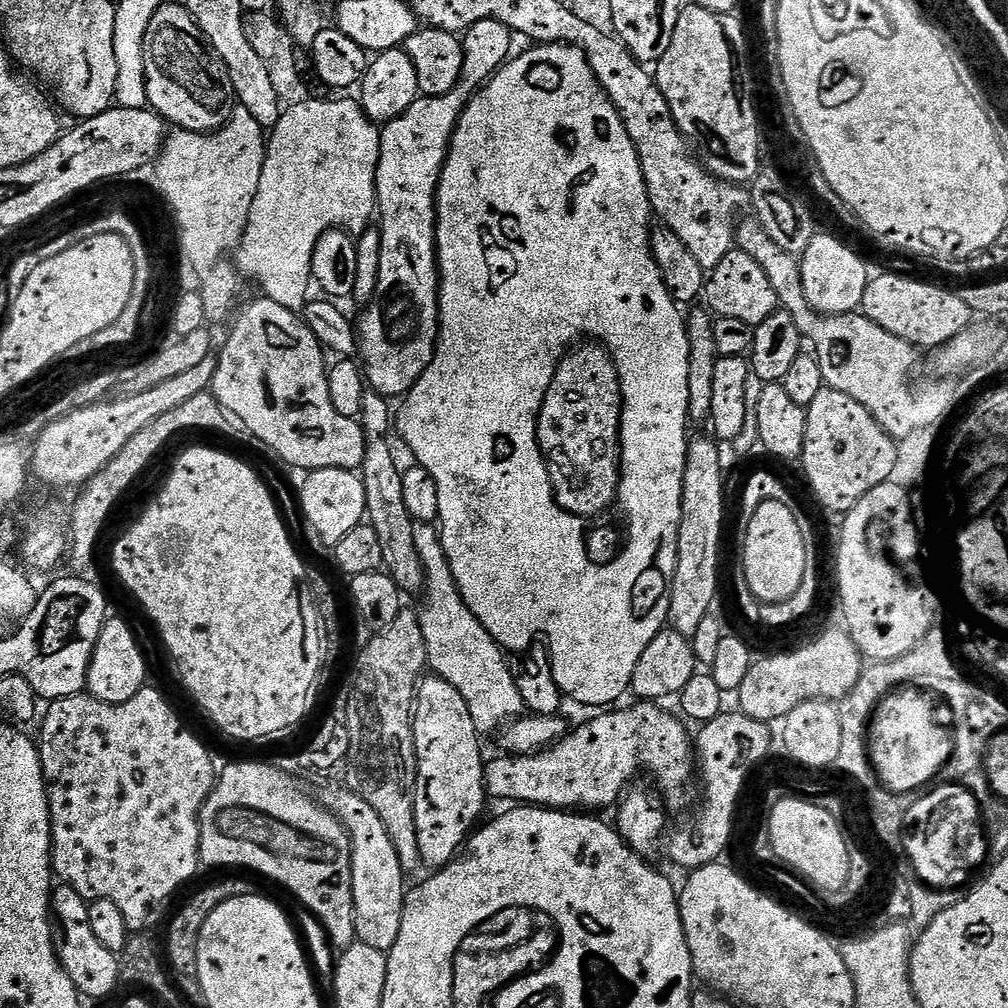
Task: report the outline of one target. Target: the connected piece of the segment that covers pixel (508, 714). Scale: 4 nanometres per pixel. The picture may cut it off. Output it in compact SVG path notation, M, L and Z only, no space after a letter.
M417 523L414 546L418 548L418 558L422 558L424 567L424 601L418 604L418 611L422 638L426 638L428 668L450 682L458 694L462 694L466 707L470 709L470 718L474 718L474 726L481 734L499 733L505 724L519 720L526 712L514 678L511 677L509 657L486 630L486 626L482 626L482 622L470 614L470 606L462 602L462 594L454 582L439 531L433 525Z

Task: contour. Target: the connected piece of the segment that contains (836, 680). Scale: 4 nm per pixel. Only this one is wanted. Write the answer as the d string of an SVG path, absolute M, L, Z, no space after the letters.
M832 628L829 632L822 633L813 644L808 644L805 648L798 649L797 652L784 652L781 656L768 656L765 660L757 659L739 688L740 704L738 704L738 708L744 715L755 720L780 722L790 714L790 710L794 710L794 706L802 706L802 702L807 700L827 700L829 702L843 700L850 690L854 690L861 671L862 657L854 646L851 636L847 631L840 629L839 632L838 629Z

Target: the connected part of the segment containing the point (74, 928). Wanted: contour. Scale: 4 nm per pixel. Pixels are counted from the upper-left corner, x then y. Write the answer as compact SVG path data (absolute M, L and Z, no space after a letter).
M57 887L52 894L52 911L54 917L54 932L56 941L56 956L60 959L62 970L70 974L70 982L80 991L81 997L89 996L92 1000L104 1000L119 984L122 984L120 956L106 950L102 942L90 927L89 901L78 894L78 890Z

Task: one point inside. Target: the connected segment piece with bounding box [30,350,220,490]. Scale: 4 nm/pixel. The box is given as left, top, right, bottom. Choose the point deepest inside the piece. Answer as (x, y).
(71, 450)

